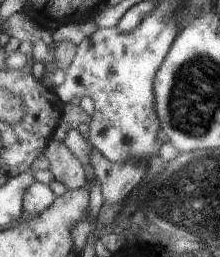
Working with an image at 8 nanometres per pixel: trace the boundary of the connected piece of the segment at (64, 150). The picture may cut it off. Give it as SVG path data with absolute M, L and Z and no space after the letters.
M52 140L44 155L50 161L49 170L67 189L76 190L87 183L86 167L64 141Z

